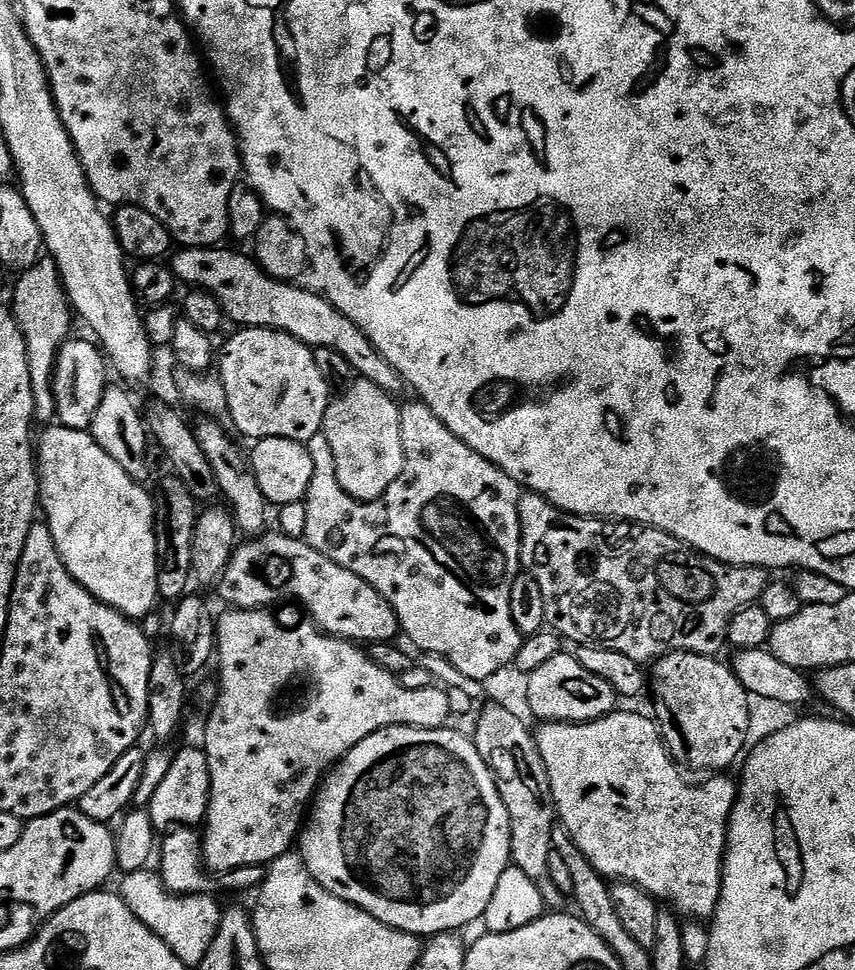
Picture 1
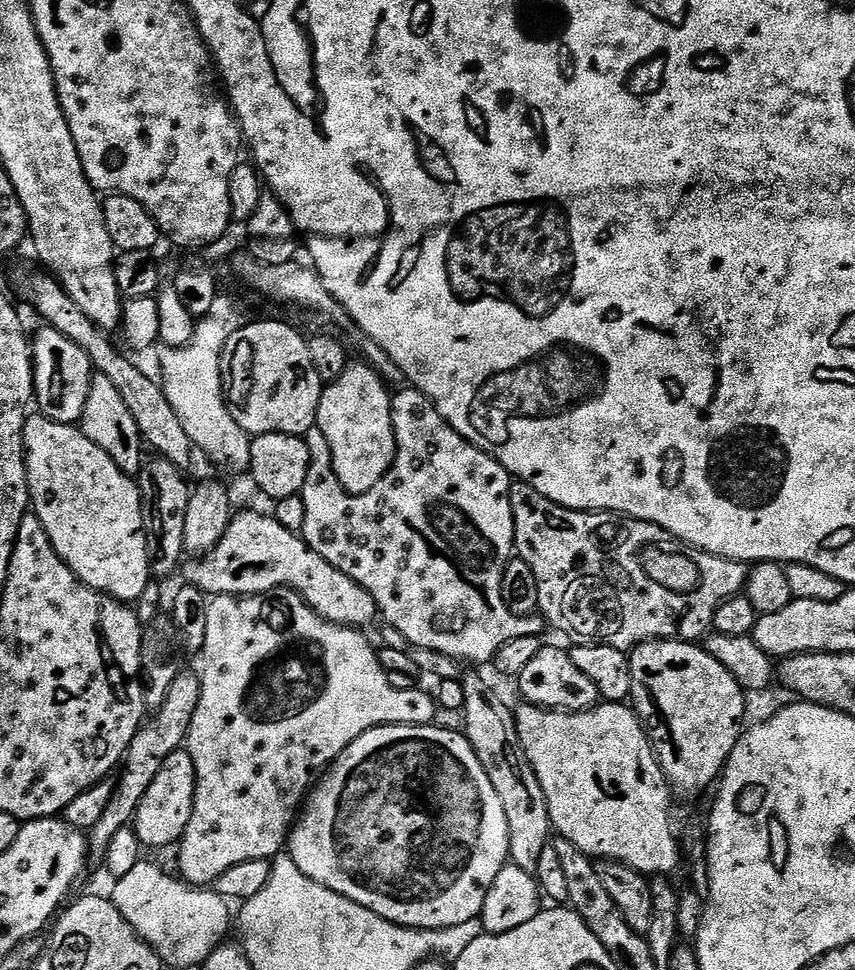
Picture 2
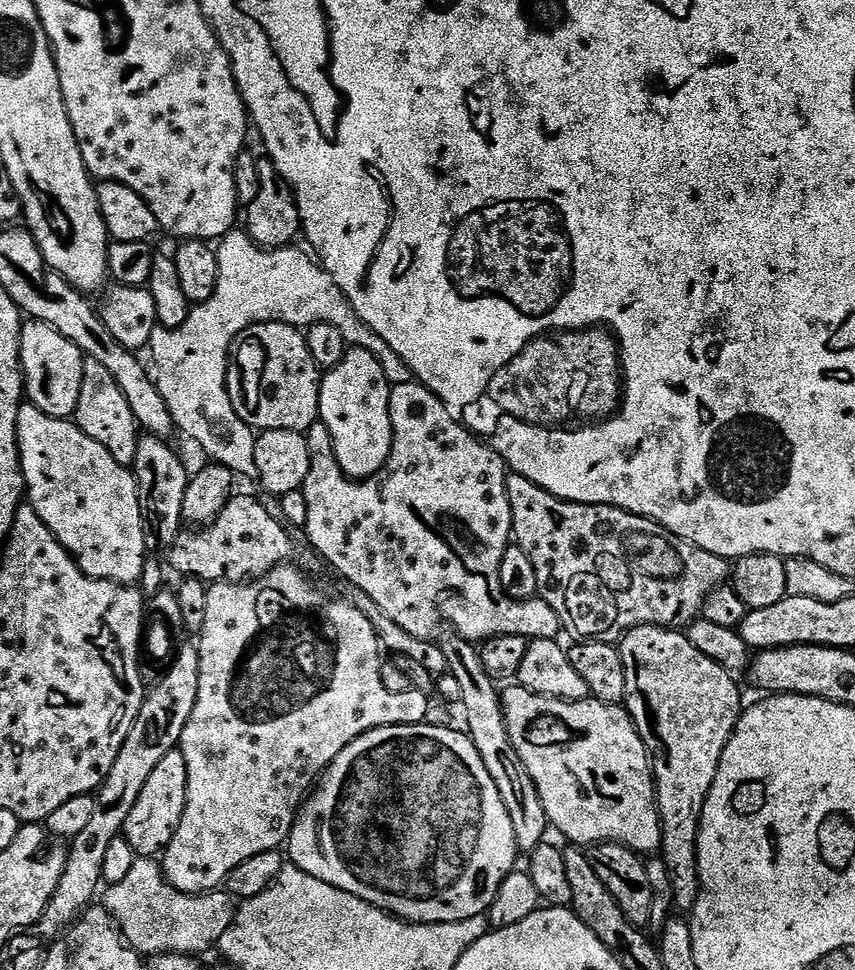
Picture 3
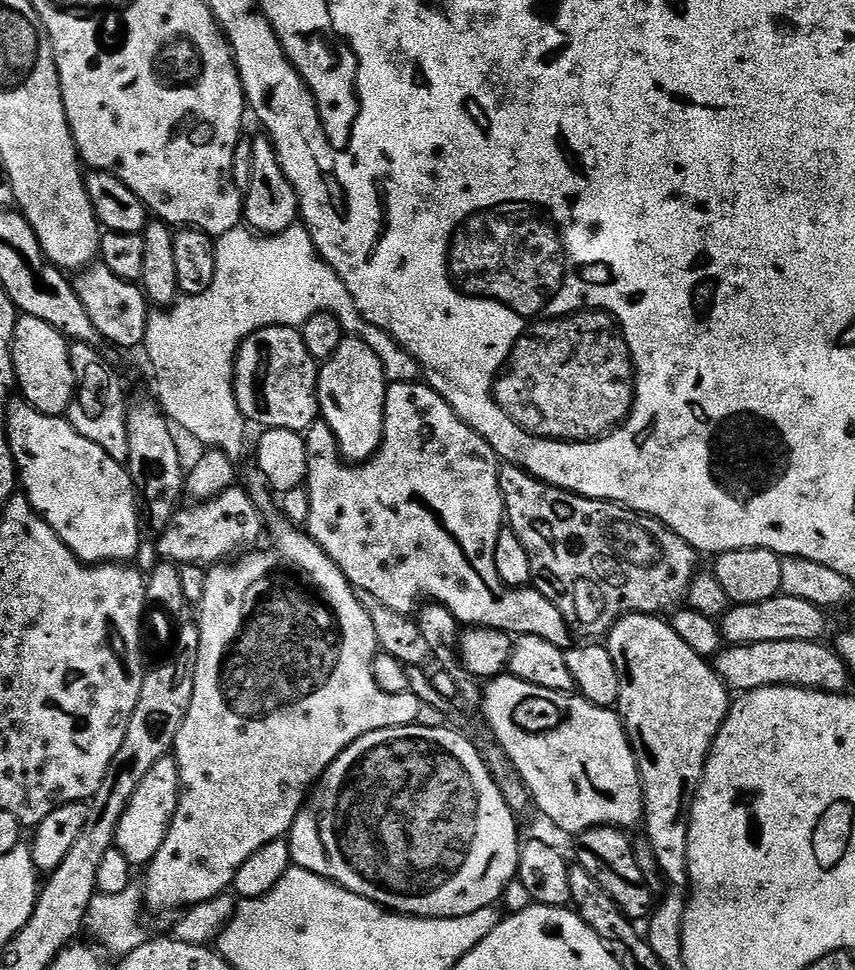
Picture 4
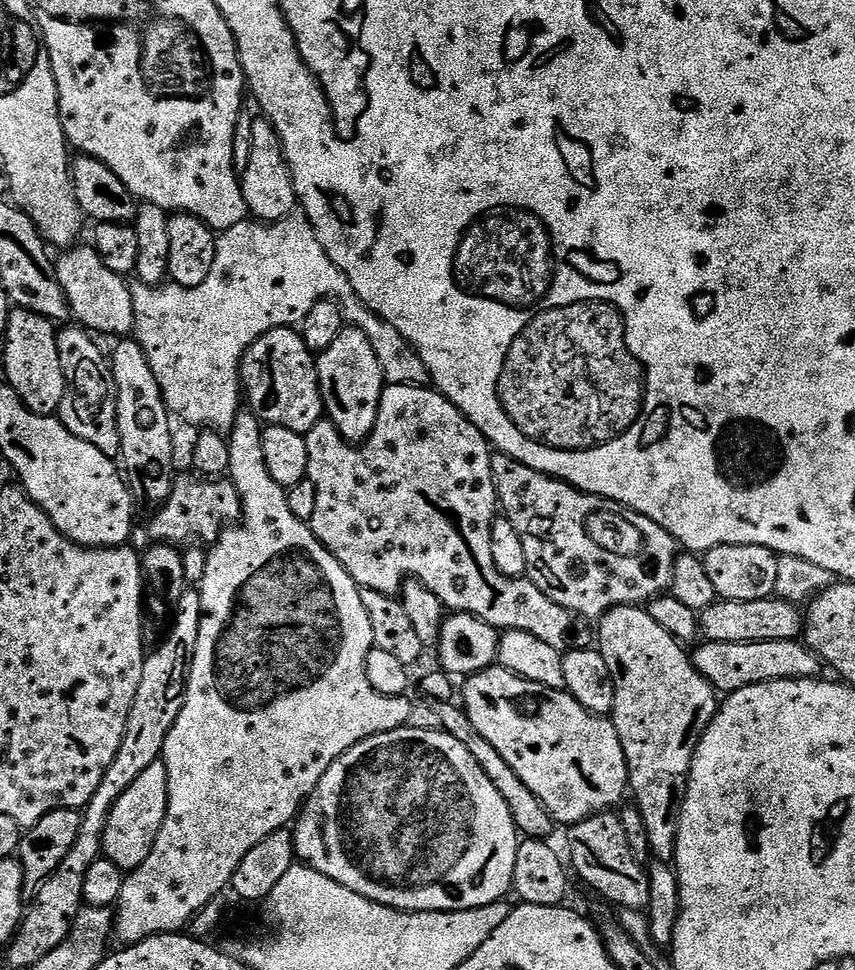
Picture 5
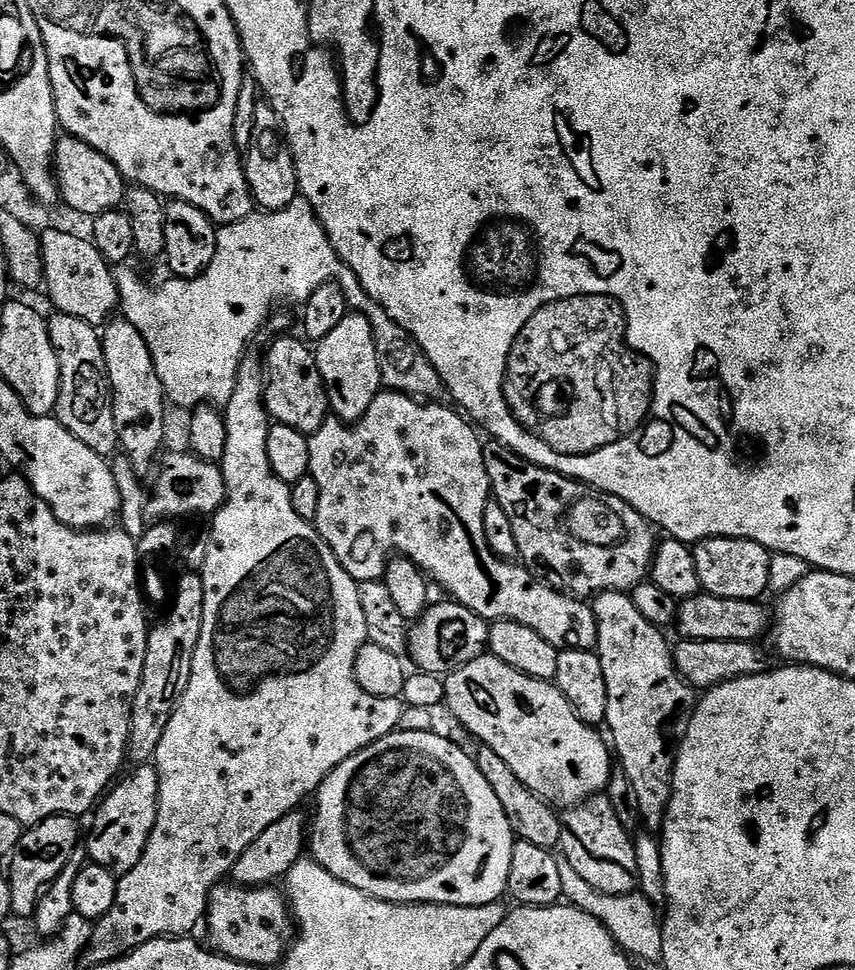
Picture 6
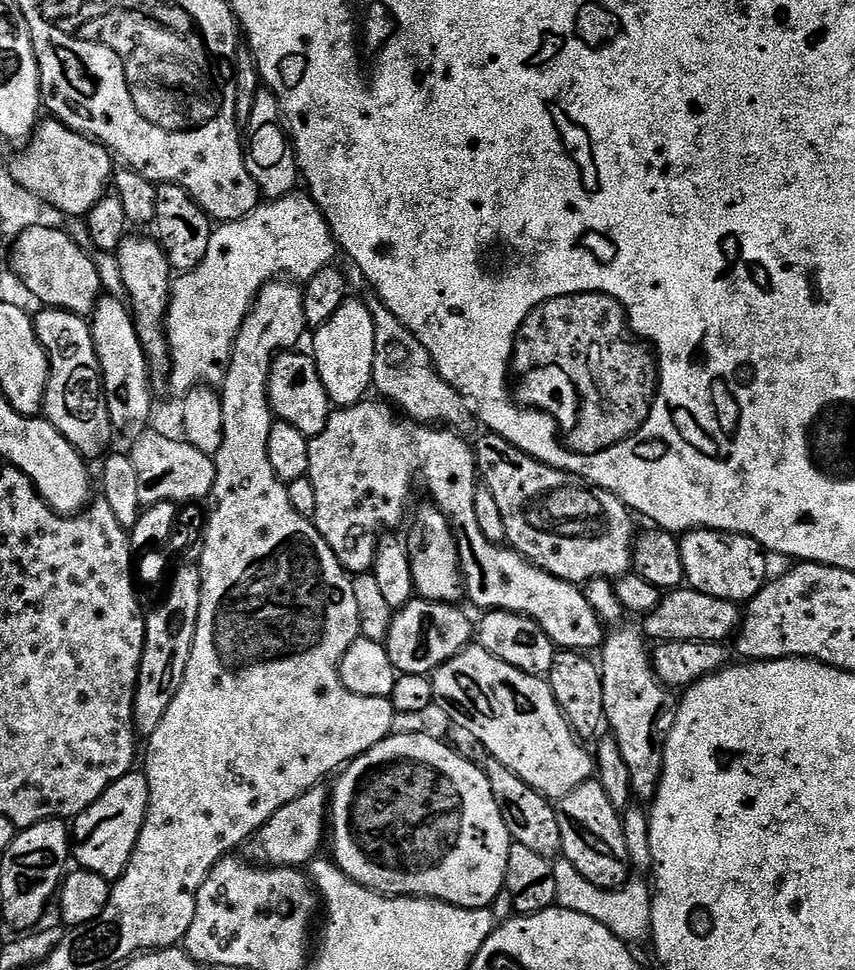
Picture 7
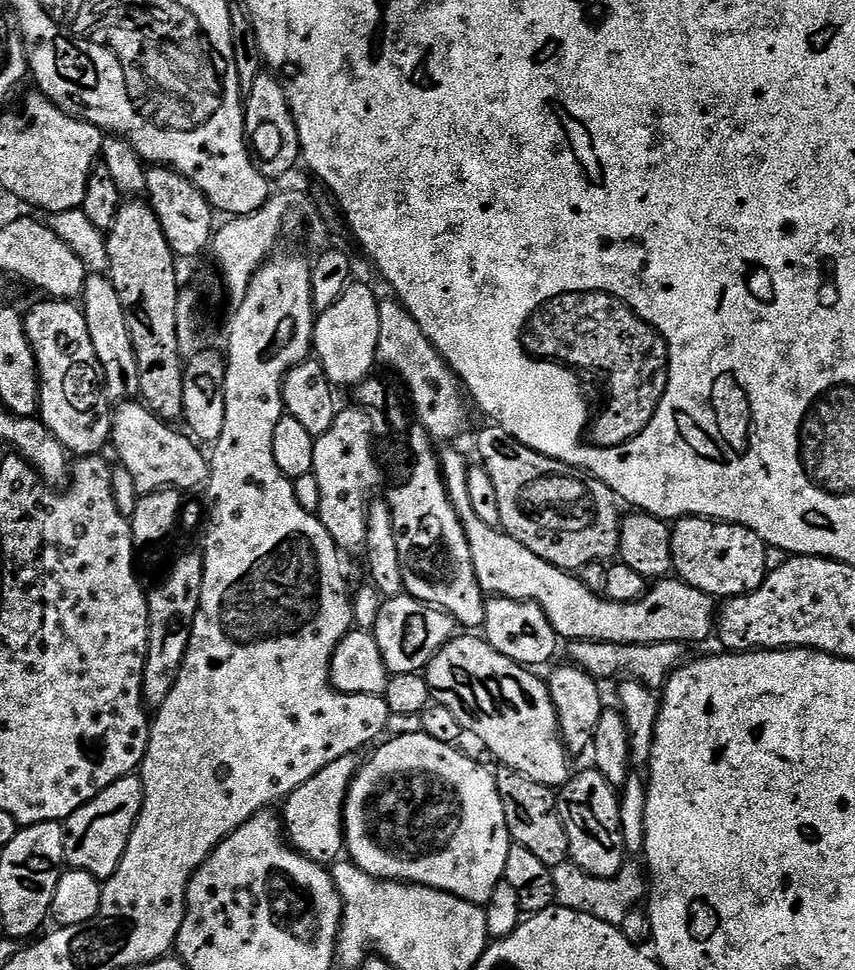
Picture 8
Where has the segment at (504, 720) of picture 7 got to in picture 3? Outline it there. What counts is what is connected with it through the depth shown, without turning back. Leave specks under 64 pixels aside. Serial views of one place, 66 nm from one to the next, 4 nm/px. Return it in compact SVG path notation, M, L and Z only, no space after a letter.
M508 686L502 692L502 703L506 730L513 750L517 752L526 774L534 780L538 790L538 798L542 798L542 810L546 810L546 818L553 829L576 846L591 846L594 844L621 844L637 854L656 854L660 850L660 812L656 809L656 786L652 779L652 761L642 738L631 720L627 709L620 704L604 704L601 700L559 700L542 694L534 694L519 686Z

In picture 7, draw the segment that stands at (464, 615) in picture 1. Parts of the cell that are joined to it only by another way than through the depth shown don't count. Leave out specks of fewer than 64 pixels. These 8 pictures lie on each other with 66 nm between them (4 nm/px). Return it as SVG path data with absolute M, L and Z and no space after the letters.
M365 398L349 408L336 408L326 422L326 430L311 437L308 442L310 466L307 477L314 482L314 498L318 502L314 523L322 538L326 538L330 550L334 550L340 565L352 574L367 573L373 567L382 533L398 529L396 527L403 522L412 483L416 476L421 476L432 495L431 503L448 517L452 531L456 534L456 543L460 546L460 567L469 601L472 599L480 610L518 612L529 616L538 622L538 626L542 626L542 630L546 630L557 649L582 653L592 650L588 648L599 649L605 641L606 628L583 591L577 585L542 570L537 564L531 564L511 547L492 544L486 538L482 526L478 526L478 514L474 510L478 469L473 445L467 444L459 431L447 426L419 424L398 414L391 403L380 398L372 399Z

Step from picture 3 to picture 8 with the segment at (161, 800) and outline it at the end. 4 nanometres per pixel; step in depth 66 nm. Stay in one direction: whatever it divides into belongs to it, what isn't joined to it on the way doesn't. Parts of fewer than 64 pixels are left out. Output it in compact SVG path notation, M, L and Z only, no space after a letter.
M139 775L123 776L94 799L86 802L70 818L63 821L64 849L69 869L77 868L94 874L100 881L109 880L118 870L130 842L130 834L140 817L144 801L144 781Z

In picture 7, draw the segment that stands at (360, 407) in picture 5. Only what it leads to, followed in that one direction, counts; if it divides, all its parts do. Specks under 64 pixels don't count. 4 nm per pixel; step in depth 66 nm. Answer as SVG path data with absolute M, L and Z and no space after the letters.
M349 298L326 326L315 329L311 355L318 366L322 386L336 408L349 408L369 395L376 363L376 327L367 303Z

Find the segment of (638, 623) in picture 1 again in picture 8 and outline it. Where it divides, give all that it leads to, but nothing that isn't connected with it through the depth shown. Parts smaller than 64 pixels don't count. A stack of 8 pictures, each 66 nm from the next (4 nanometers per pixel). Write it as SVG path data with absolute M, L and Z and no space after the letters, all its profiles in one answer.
M488 426L480 432L476 448L480 451L482 467L488 471L494 481L494 490L498 494L498 514L500 528L507 532L526 550L534 550L538 558L573 574L588 563L607 561L607 556L615 557L620 546L621 505L618 498L597 476L583 472L560 460L550 458L514 438L498 426Z

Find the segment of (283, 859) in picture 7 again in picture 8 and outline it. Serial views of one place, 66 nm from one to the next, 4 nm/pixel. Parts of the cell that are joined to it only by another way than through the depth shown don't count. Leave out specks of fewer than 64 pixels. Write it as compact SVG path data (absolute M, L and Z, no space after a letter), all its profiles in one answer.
M356 754L337 758L330 766L318 770L310 782L302 782L302 786L283 801L282 827L289 845L315 864L331 866L345 855L344 803L361 763L361 757Z

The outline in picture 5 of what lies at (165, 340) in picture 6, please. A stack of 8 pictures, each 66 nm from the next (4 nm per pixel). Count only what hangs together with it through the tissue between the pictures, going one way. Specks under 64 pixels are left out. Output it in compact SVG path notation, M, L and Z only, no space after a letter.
M293 214L285 220L271 222L245 222L219 233L214 266L210 270L210 278L206 278L202 286L183 288L171 282L163 286L136 282L131 285L131 290L136 323L134 339L142 346L150 362L150 370L154 370L154 378L158 378L158 386L168 403L169 413L176 418L181 416L196 430L215 430L224 434L232 429L242 408L240 362L248 347L270 330L298 326L319 300L329 297L335 298L340 305L345 321L361 328L366 338L370 338L370 346L374 346L374 354L378 354L378 362L388 384L424 386L430 380L422 358L413 350L410 342L406 342L402 334L390 326L390 322L374 314L358 298L354 286L350 286L346 274L334 266L322 242L318 242L311 222L303 214Z

